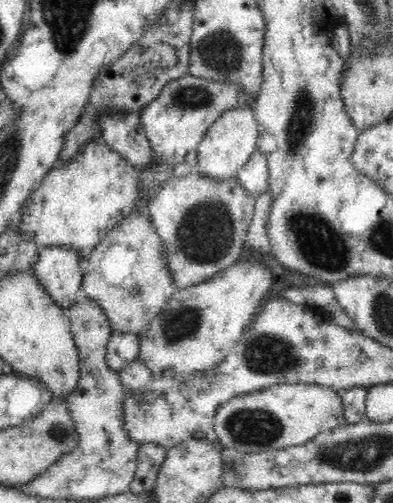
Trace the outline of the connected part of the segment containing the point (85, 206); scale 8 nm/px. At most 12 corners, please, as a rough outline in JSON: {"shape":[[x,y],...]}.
{"shape":[[89,142],[20,208],[40,247],[92,250],[141,204],[138,171]]}

